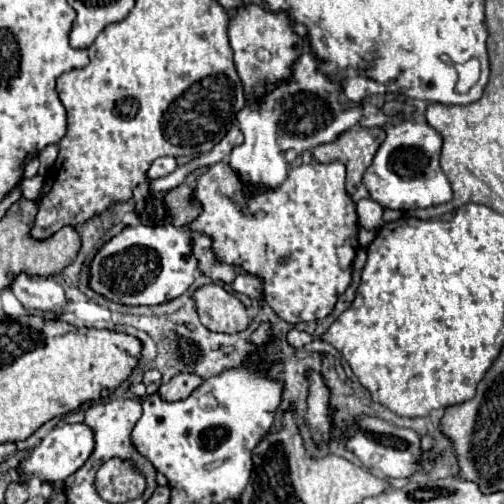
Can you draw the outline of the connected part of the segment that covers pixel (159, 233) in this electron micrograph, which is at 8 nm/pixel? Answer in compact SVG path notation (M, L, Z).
M127 226L97 250L89 266L89 288L125 306L157 306L185 294L195 272L197 260L191 252L191 230L187 226Z

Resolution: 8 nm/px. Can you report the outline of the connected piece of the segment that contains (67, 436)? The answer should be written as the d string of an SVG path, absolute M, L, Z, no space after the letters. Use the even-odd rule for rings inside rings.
M85 424L55 426L41 440L41 444L35 446L33 450L29 450L29 454L19 462L19 468L17 468L19 482L29 482L31 478L39 478L45 484L61 486L67 476L71 476L73 472L77 472L85 464L85 460L93 452L93 446L95 446L95 440L93 440L93 432L89 426L85 426Z

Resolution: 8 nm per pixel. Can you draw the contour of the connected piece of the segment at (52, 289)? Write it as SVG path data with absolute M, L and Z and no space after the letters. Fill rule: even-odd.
M25 272L17 274L11 286L7 288L15 294L15 298L31 310L51 310L59 312L65 304L63 288L53 278L29 276Z

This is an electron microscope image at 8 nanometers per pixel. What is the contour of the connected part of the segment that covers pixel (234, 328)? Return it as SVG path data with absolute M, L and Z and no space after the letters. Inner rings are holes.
M221 284L201 286L193 294L193 300L197 302L201 322L211 332L223 332L223 334L243 332L251 322L243 302L237 296L229 294Z

